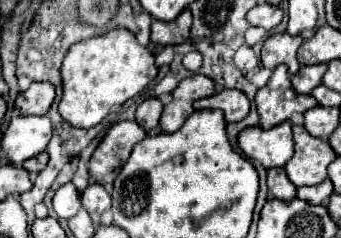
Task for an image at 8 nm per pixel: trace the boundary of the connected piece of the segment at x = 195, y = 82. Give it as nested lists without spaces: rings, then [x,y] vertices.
[[[196,74],[178,84],[178,88],[172,92],[172,102],[164,106],[162,118],[160,118],[160,130],[162,132],[176,132],[186,118],[194,112],[192,104],[198,98],[208,98],[216,92],[214,82],[208,76]]]

